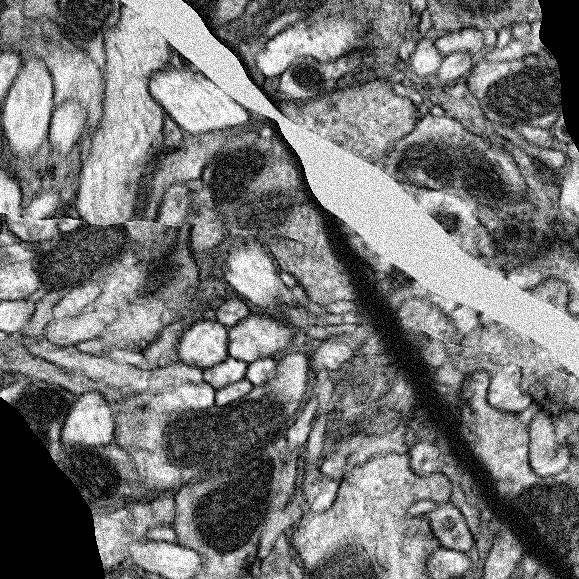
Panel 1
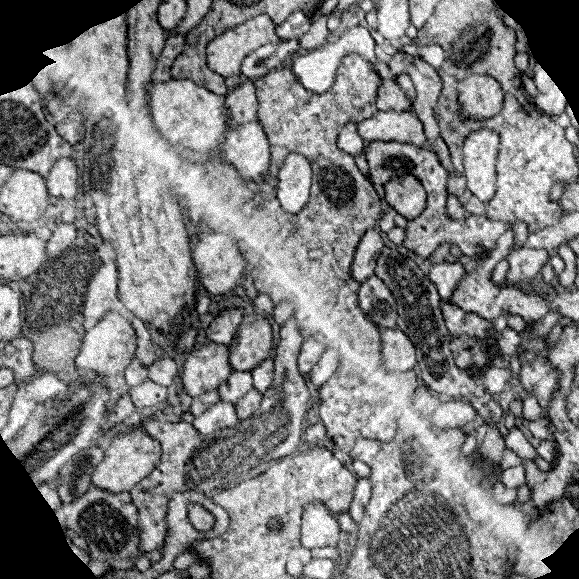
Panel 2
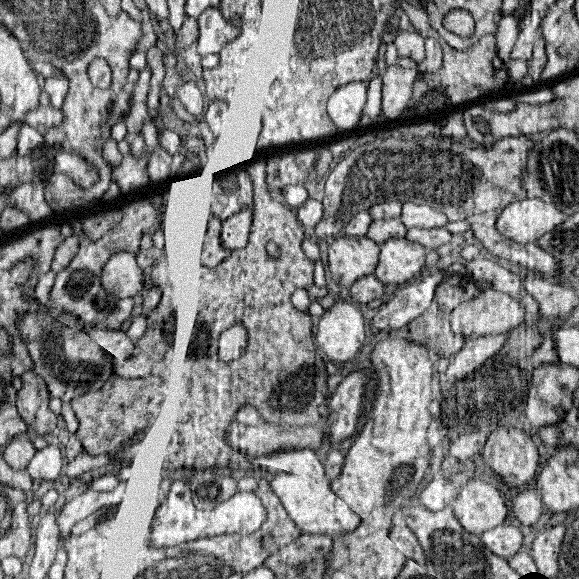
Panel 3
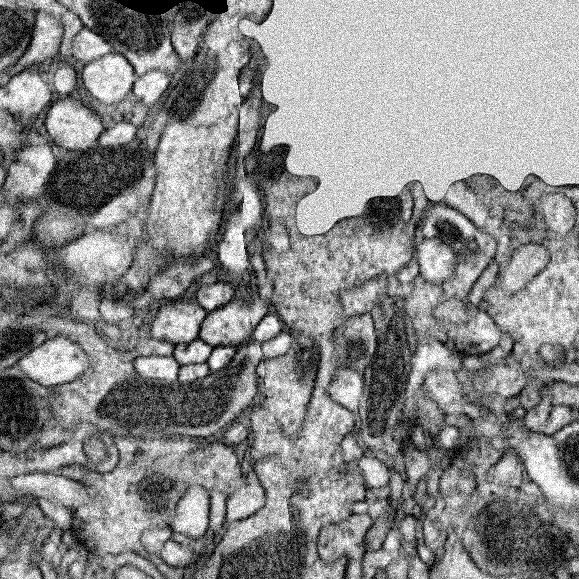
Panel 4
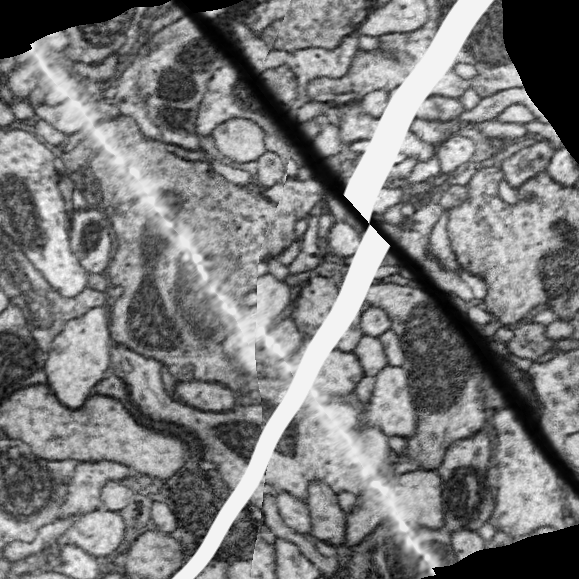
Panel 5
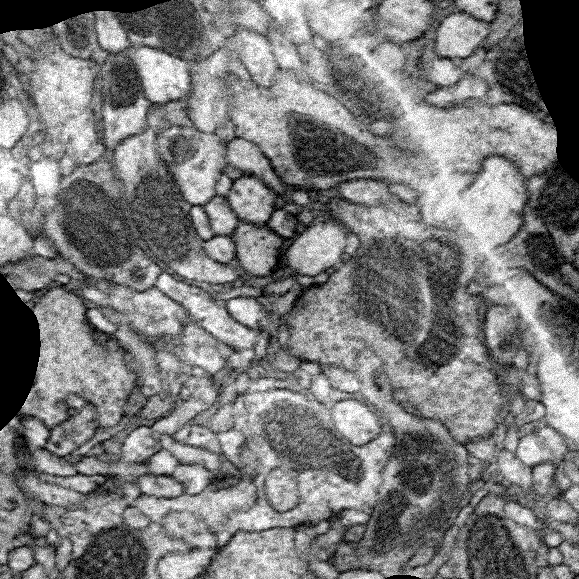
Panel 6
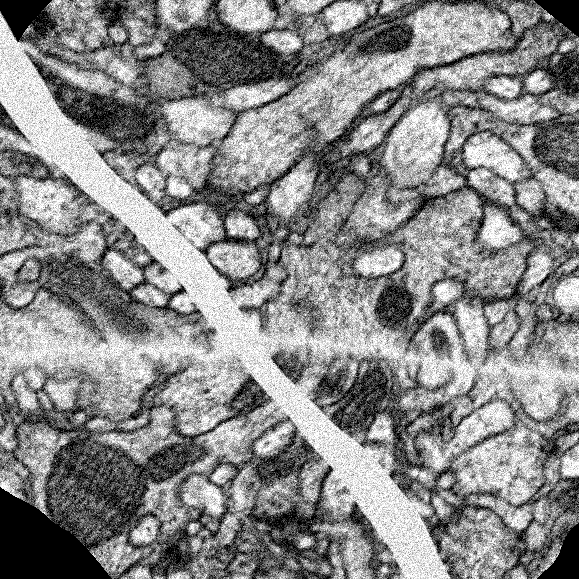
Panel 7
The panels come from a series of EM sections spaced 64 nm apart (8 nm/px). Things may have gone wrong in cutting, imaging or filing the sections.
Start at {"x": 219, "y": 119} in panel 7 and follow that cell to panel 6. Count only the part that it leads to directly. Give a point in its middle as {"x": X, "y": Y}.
{"x": 253, "y": 50}

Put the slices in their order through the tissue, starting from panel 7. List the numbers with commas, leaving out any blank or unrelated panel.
7, 2, 4, 3, 1, 5, 6

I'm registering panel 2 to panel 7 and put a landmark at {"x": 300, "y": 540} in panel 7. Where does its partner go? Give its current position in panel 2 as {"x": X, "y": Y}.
{"x": 510, "y": 341}

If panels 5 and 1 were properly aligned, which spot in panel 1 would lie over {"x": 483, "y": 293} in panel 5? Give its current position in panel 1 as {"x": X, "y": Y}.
{"x": 318, "y": 506}

